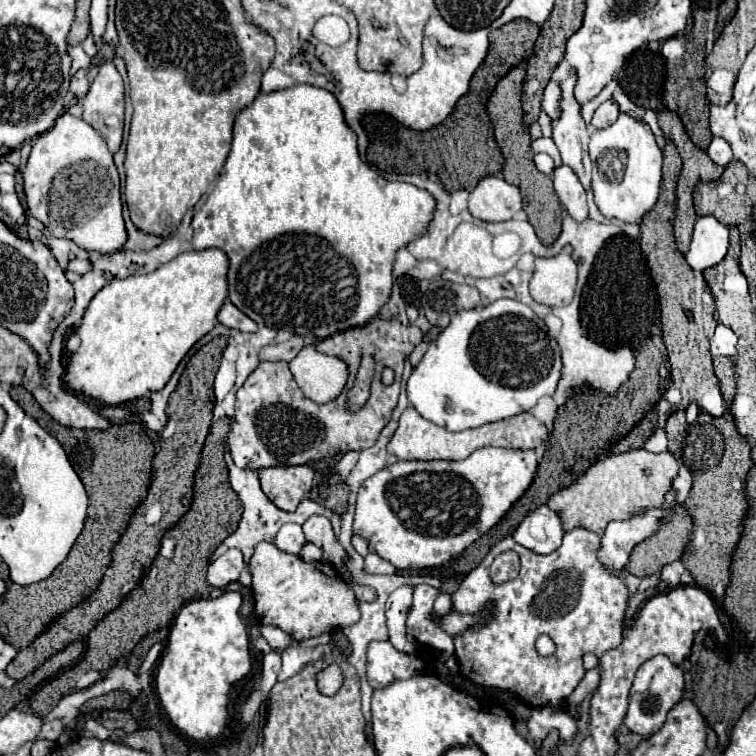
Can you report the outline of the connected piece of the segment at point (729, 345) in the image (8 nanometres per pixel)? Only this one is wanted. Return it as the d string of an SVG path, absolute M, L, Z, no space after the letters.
M718 324L714 336L710 338L710 354L712 356L728 356L734 360L736 358L736 342L738 342L738 336L730 328Z

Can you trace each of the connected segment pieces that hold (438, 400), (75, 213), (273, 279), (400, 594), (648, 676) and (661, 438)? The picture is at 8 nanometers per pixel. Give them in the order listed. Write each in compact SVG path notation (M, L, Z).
M500 298L482 308L460 310L450 318L450 324L438 334L436 340L430 342L428 352L412 370L408 378L408 398L426 420L446 430L460 432L528 412L536 406L538 398L552 396L556 392L560 372L560 348L558 342L550 336L544 320L522 302Z
M68 112L62 114L50 130L46 130L44 134L40 134L40 138L36 138L28 164L21 173L28 202L28 214L40 220L52 236L68 238L86 252L114 254L122 248L122 244L126 242L126 228L122 220L120 178L104 138L82 118L74 118Z
M296 84L286 90L276 90L266 94L260 92L250 106L238 112L238 122L234 124L234 140L232 140L228 160L224 164L224 172L218 176L206 204L192 218L192 228L194 228L192 248L194 250L220 248L222 252L226 252L230 260L228 298L238 310L242 310L256 324L274 328L274 330L290 330L292 334L298 334L298 336L314 336L322 340L340 330L362 326L364 322L368 322L380 312L380 308L384 306L392 290L392 264L394 264L396 250L426 232L434 206L436 202L426 190L416 188L412 184L390 182L386 178L380 178L378 172L374 172L368 164L360 160L358 148L356 148L356 132L346 124L344 110L332 92L310 86L310 84Z
M408 586L398 588L386 600L386 618L388 618L388 632L392 646L402 654L416 654L416 648L406 640L406 614L412 604L412 590Z
M658 656L658 658L652 658L650 662L644 662L630 690L630 706L624 716L626 728L634 734L640 734L642 738L650 738L652 734L656 734L666 722L668 712L674 708L674 704L680 702L682 690L684 690L682 668L674 666L666 656Z
M656 430L648 442L646 442L646 450L650 452L666 452L666 446L668 446L668 440L666 440L666 432L664 430Z

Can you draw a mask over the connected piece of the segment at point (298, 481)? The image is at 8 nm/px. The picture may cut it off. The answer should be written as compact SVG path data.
M276 466L262 468L260 472L262 492L286 512L294 512L304 496L308 496L314 484L314 470L310 466Z

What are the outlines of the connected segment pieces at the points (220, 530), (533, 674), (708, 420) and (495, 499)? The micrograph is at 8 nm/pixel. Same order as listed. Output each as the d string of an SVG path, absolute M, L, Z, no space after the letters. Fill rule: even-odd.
M220 418L220 420L212 422L210 434L208 434L204 448L202 448L202 462L196 472L192 506L184 514L180 524L176 524L174 528L170 528L166 532L166 536L170 536L176 542L174 556L172 558L156 556L156 560L154 560L148 576L142 580L142 584L138 588L134 588L124 598L124 602L116 610L106 614L98 622L98 626L88 634L88 650L86 650L82 662L78 662L74 668L70 668L68 672L62 672L58 678L50 680L46 686L36 690L36 694L30 698L30 708L36 716L44 718L54 708L54 704L66 692L70 692L74 688L76 680L84 672L88 672L88 670L108 672L112 666L116 666L116 662L120 658L128 656L134 650L134 646L142 640L142 636L158 630L158 628L170 626L176 618L176 612L184 604L188 604L192 600L208 598L208 594L212 590L212 586L206 582L206 570L210 564L210 556L222 544L222 540L228 538L238 528L238 522L242 518L242 504L240 504L238 496L234 494L234 490L230 488L228 468L224 462L224 446L226 446L228 432L230 432L230 418Z
M576 528L564 534L562 546L552 552L552 554L534 554L522 546L518 546L512 536L506 536L500 540L480 562L478 568L474 568L460 584L460 588L452 596L452 612L456 614L472 614L478 618L478 626L468 626L462 634L454 636L456 648L464 648L464 658L460 650L456 650L456 658L462 670L462 676L468 678L470 682L484 686L484 688L498 688L498 690L508 690L514 696L518 696L526 706L530 708L552 708L554 712L568 712L574 720L580 718L580 706L568 708L568 696L576 690L580 680L584 678L586 670L582 664L584 654L596 654L598 658L612 650L618 648L622 642L622 626L628 610L628 586L624 580L622 572L610 572L600 560L598 560L598 550L600 550L600 536L596 532ZM514 550L520 556L522 568L518 576L510 582L504 584L494 584L488 568L492 560L502 554ZM490 610L490 616L484 618L484 614ZM538 636L550 636L552 642L556 644L556 652L552 656L540 656L536 652L536 638Z
M726 410L720 418L700 414L688 428L682 460L694 476L694 486L686 500L686 508L694 520L694 538L684 550L682 564L694 576L696 584L722 604L724 592L730 584L732 554L740 542L744 530L742 520L748 510L744 484L748 470L754 466L750 458L750 444L738 434L730 410Z
M478 448L466 460L448 462L396 462L372 478L368 478L356 498L356 512L352 532L368 542L368 550L388 560L398 570L440 568L456 560L470 544L496 526L510 506L528 490L538 470L536 452L508 450L508 448Z

